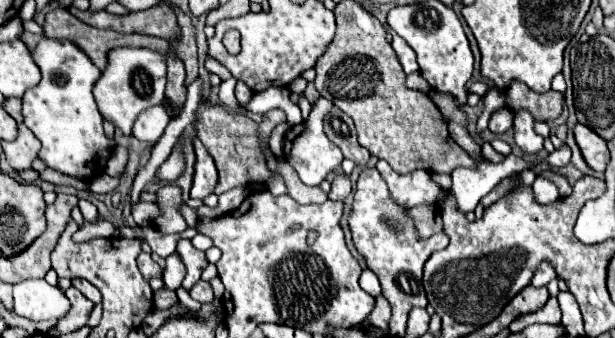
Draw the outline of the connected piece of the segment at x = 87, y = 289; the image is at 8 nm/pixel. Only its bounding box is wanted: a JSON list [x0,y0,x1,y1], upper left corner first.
[72,278,100,304]

